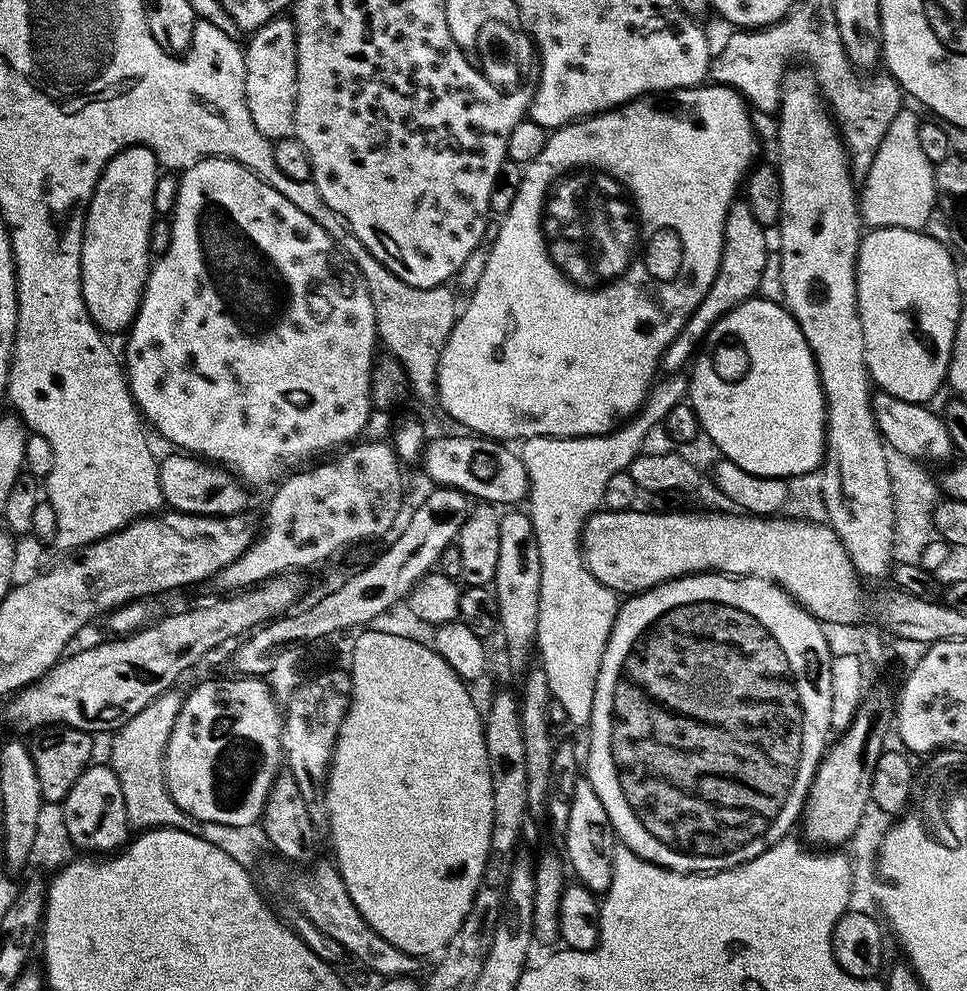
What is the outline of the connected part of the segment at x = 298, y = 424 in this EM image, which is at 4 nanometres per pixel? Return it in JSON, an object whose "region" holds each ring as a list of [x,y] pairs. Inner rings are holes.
{"region":[[[203,160],[201,164],[196,164],[183,173],[179,183],[180,193],[177,195],[176,209],[170,216],[170,221],[172,221],[172,241],[168,244],[168,253],[161,260],[159,257],[155,261],[152,272],[148,275],[148,285],[144,291],[144,301],[140,307],[140,312],[136,315],[136,321],[133,322],[126,336],[126,339],[128,339],[128,360],[126,356],[128,389],[132,392],[132,399],[135,400],[136,407],[140,409],[141,417],[151,427],[153,424],[176,447],[173,449],[195,454],[213,465],[223,466],[225,469],[235,473],[248,486],[253,486],[252,484],[268,484],[271,480],[276,479],[276,481],[279,481],[285,475],[284,468],[290,467],[291,464],[296,464],[299,460],[304,460],[307,456],[314,455],[315,452],[328,452],[331,448],[341,447],[340,449],[343,449],[345,446],[351,445],[360,438],[358,436],[367,430],[368,423],[372,420],[374,407],[372,405],[371,382],[373,368],[376,367],[378,361],[378,353],[376,354],[378,333],[376,331],[376,311],[374,310],[374,302],[368,289],[368,283],[360,276],[359,270],[349,260],[347,254],[337,248],[334,238],[330,238],[330,234],[326,234],[326,230],[322,230],[322,226],[318,226],[318,222],[314,222],[314,218],[310,218],[310,214],[302,214],[302,210],[298,210],[298,206],[294,206],[294,202],[290,202],[290,198],[282,198],[282,194],[278,194],[278,190],[274,190],[265,180],[260,180],[253,172],[246,170],[238,162],[233,160]]]}

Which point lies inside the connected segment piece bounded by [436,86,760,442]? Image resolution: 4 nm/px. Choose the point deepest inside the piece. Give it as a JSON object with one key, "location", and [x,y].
{"location":[537,353]}

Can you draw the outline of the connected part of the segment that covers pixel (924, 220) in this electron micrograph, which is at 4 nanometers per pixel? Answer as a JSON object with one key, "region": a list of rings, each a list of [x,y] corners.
{"region":[[[910,110],[898,114],[874,158],[869,176],[862,180],[858,203],[863,223],[869,229],[901,228],[918,232],[927,229],[927,224],[932,220],[932,211],[937,211],[936,168],[921,147],[921,123],[921,117],[916,117]]]}

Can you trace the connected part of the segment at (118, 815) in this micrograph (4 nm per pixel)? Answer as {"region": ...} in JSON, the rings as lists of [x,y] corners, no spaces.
{"region":[[[93,766],[87,768],[82,774],[82,778],[78,778],[78,786],[74,786],[74,790],[70,790],[70,794],[64,799],[63,808],[66,818],[66,827],[69,831],[72,843],[81,853],[84,854],[100,854],[96,852],[108,852],[104,854],[116,854],[121,851],[129,843],[130,825],[128,823],[128,811],[126,810],[126,798],[122,798],[122,786],[118,782],[116,772],[110,766]]]}

